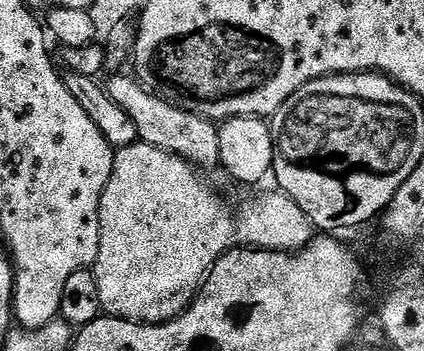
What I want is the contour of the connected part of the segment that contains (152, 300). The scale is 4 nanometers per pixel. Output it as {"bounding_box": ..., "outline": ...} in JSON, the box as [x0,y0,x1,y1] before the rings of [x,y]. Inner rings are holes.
{"bounding_box":[94,141,314,323],"outline":[[[139,141],[119,148],[115,156],[114,169],[100,202],[100,252],[94,268],[100,309],[105,316],[135,323],[165,323],[194,302],[204,278],[227,251],[236,247],[300,251],[314,238],[310,217],[279,189],[256,195],[241,207],[231,207],[200,176],[203,174],[182,157]]]}

